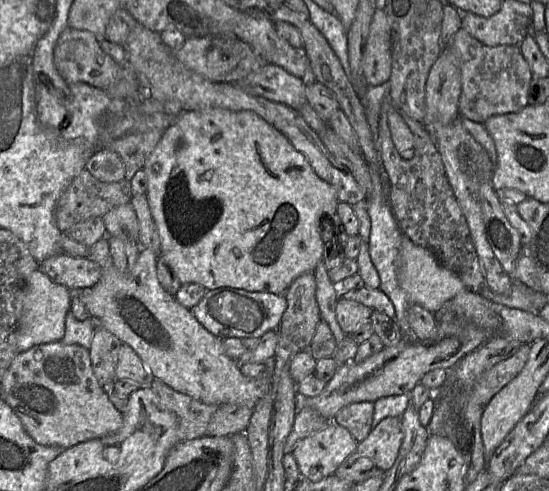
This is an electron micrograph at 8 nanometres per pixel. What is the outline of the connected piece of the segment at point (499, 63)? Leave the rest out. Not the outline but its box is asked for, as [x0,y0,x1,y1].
[447,28,532,123]

